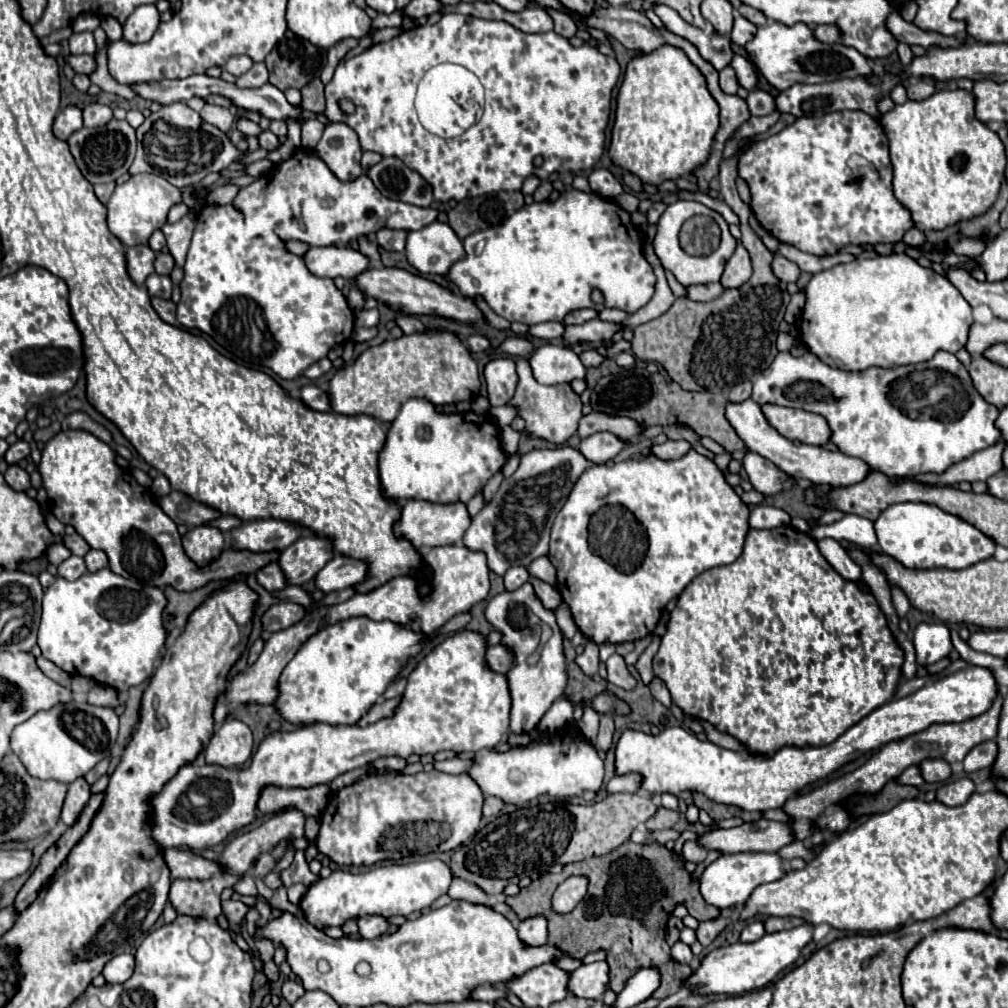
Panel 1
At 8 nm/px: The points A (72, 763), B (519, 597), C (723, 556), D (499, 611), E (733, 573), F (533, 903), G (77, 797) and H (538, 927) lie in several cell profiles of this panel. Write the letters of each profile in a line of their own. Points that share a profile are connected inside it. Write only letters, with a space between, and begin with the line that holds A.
A
B D
C
E
F
G
H

